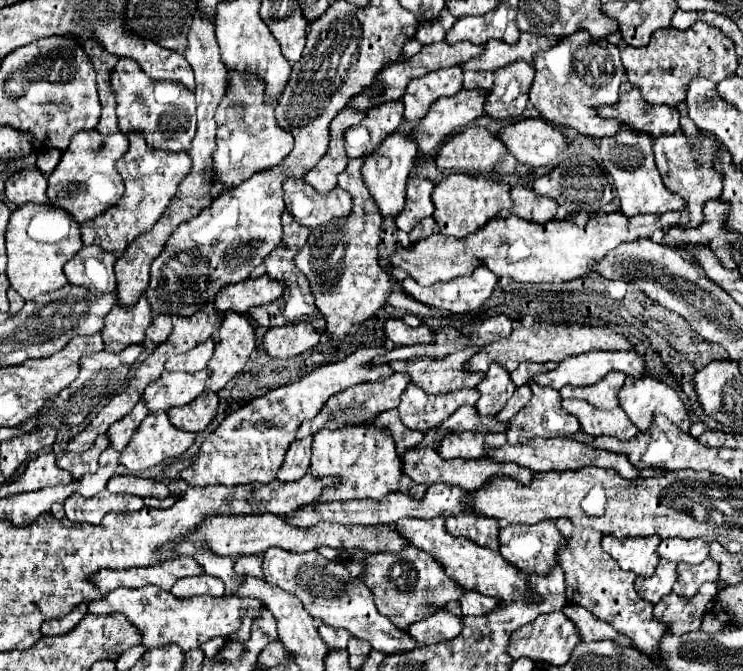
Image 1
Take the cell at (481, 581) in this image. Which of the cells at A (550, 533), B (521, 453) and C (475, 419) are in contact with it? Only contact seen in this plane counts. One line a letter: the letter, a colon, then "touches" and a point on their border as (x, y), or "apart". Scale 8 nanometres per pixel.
A: touches (510, 562)
B: apart
C: apart

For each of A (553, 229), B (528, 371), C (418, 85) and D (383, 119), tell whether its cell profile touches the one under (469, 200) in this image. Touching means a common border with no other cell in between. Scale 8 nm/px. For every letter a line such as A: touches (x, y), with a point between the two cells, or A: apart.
A: touches (469, 233)
B: apart
C: apart
D: apart

